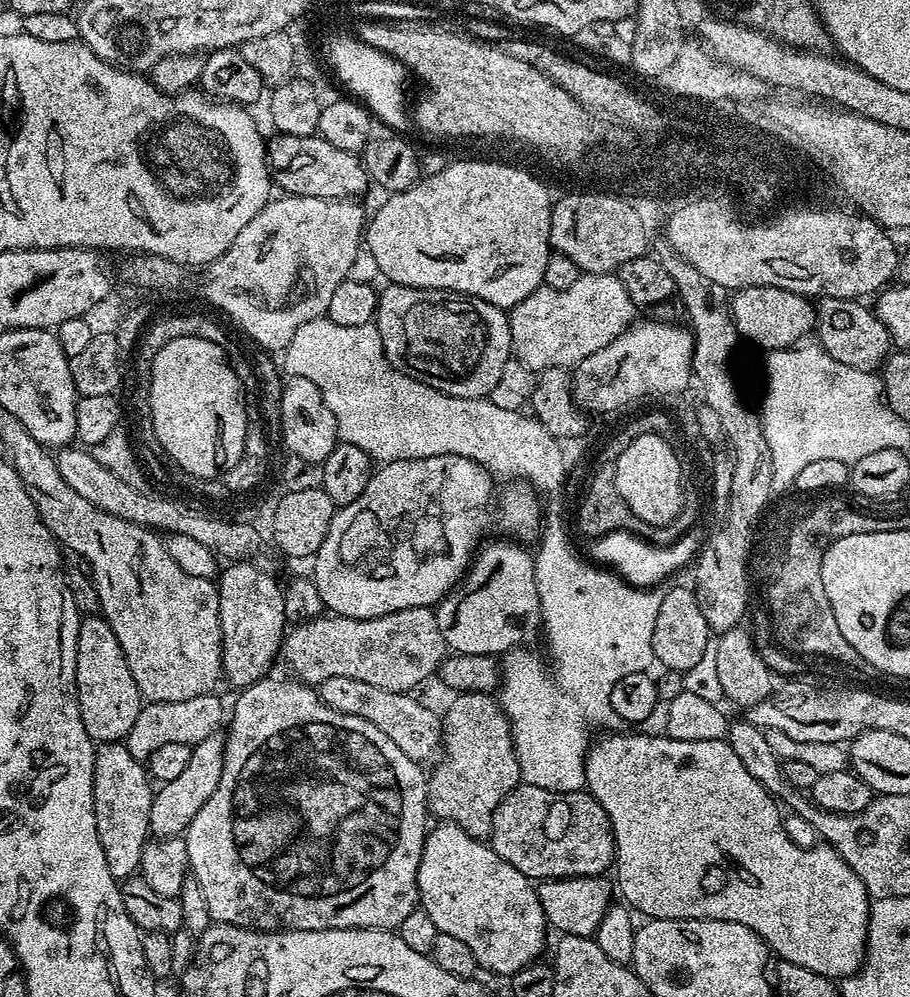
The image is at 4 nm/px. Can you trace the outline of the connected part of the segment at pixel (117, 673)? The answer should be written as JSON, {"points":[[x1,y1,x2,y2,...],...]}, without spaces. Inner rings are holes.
{"points":[[88,614,80,621,76,647,76,701,82,714,82,726,94,742,120,742,127,737,134,718,138,718,142,697,130,674,130,666,110,630,107,620,100,614]]}

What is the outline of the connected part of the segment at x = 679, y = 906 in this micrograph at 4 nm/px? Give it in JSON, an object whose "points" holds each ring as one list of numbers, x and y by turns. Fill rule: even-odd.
{"points":[[643,730,637,732,637,736,601,735,604,737,589,747,588,757,584,759,587,791,599,802,602,810,606,810,612,823,612,833,616,839,614,880,619,895,620,892,624,895,623,903,637,913,648,912,644,914,654,920,737,920,764,939,764,943,779,959,806,966,806,970,814,970,814,974,822,974,829,980,839,981,859,972,864,967,864,957,868,951,870,899,862,878,847,865,839,853,824,842,818,843,817,848,799,848,784,829,784,820,780,817,782,808,777,799,761,789,758,780,742,766,741,759,727,742,680,743,668,735,650,736]]}

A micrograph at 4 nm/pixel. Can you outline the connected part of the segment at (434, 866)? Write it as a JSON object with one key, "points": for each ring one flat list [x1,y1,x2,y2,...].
{"points":[[449,822,437,823,424,837,424,849,418,866,419,907,430,914,434,926,440,932,454,934,454,938,470,946,477,965,488,972,497,972,504,978,511,978,515,972,522,970,530,962,541,959,544,952,544,939,550,933,548,919,544,916,542,902,537,885,527,876,514,870,483,839,476,839]]}

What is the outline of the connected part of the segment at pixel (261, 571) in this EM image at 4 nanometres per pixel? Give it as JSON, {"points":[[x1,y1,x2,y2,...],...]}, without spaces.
{"points":[[251,559,238,560,227,565,228,569,218,576,218,614,220,615,220,646,218,655,223,679,235,690,249,688,265,679,272,668,272,663,278,660,286,635,286,605,284,589,264,568,259,568]]}

